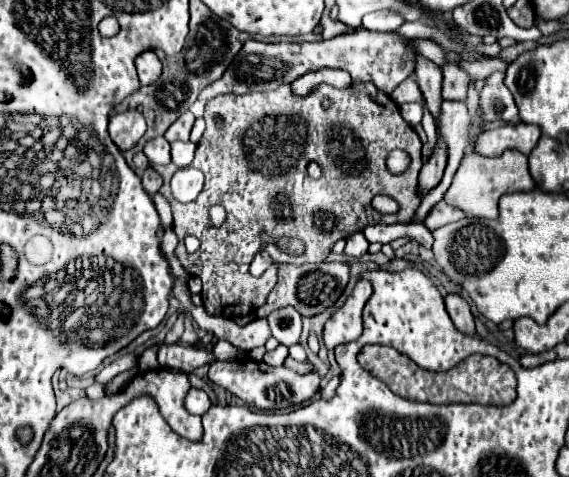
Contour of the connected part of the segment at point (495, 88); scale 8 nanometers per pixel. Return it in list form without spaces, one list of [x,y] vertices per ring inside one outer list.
[[[492,73],[480,91],[480,115],[490,123],[508,123],[518,117],[510,89],[504,85],[504,73]]]

